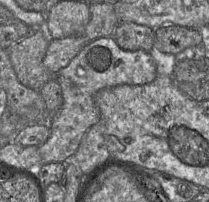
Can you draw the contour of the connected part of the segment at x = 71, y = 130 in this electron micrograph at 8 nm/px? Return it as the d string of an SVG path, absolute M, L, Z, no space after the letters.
M113 36L88 42L70 63L54 76L61 86L63 103L60 110L49 120L48 139L38 147L42 164L71 160L85 133L100 120L100 111L95 100L100 90L123 84L149 84L157 75L156 63L150 52L124 50Z

